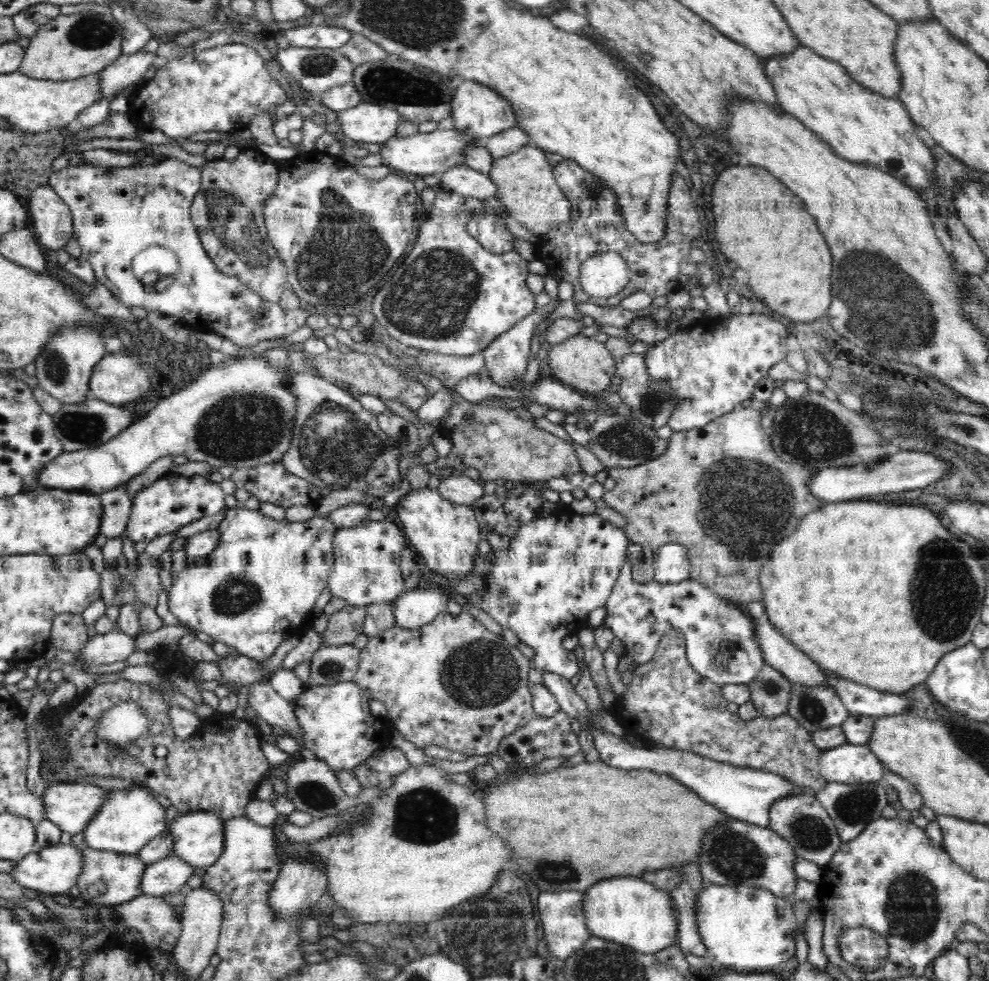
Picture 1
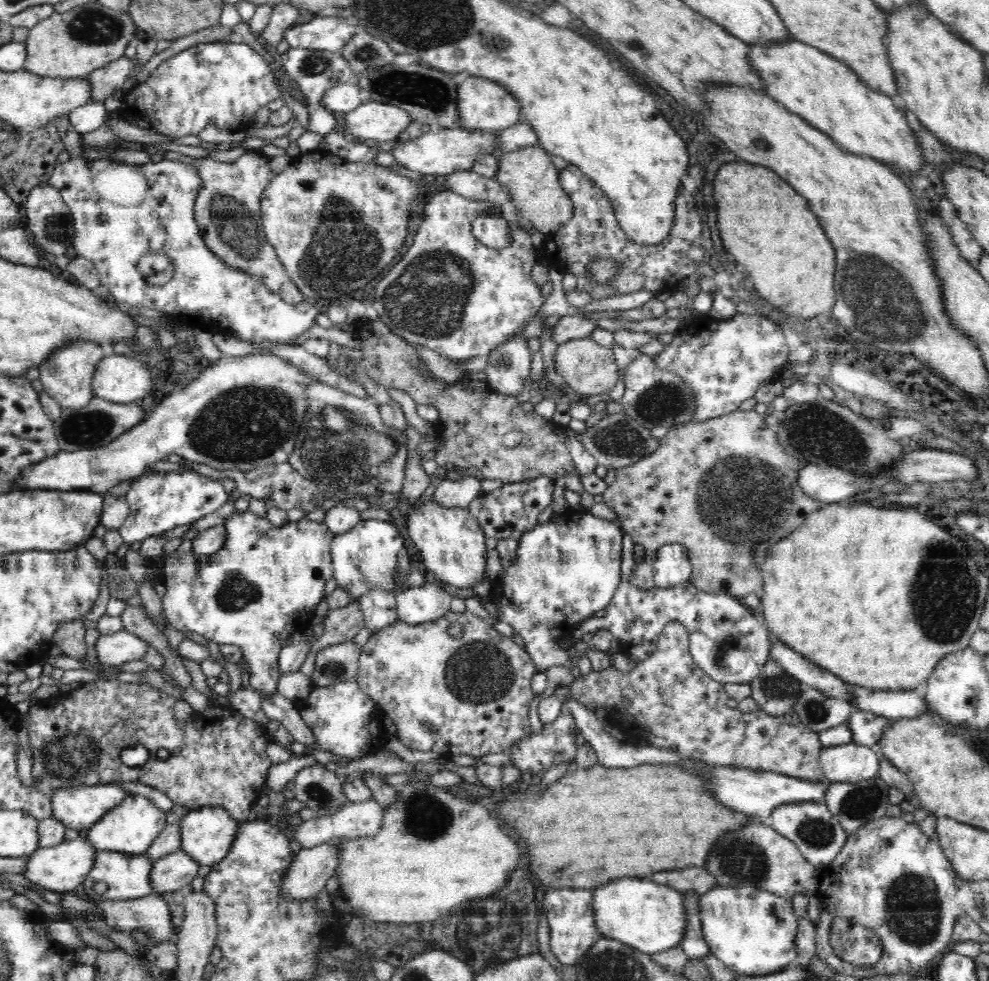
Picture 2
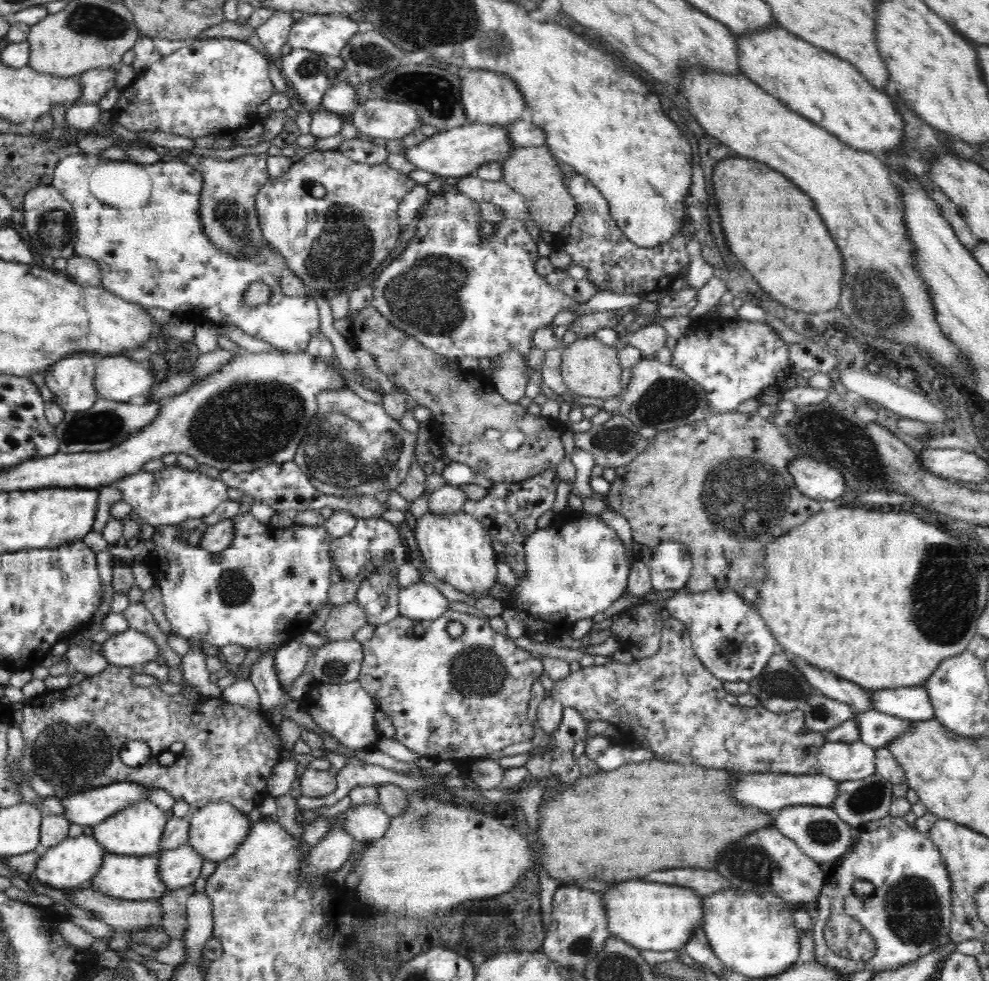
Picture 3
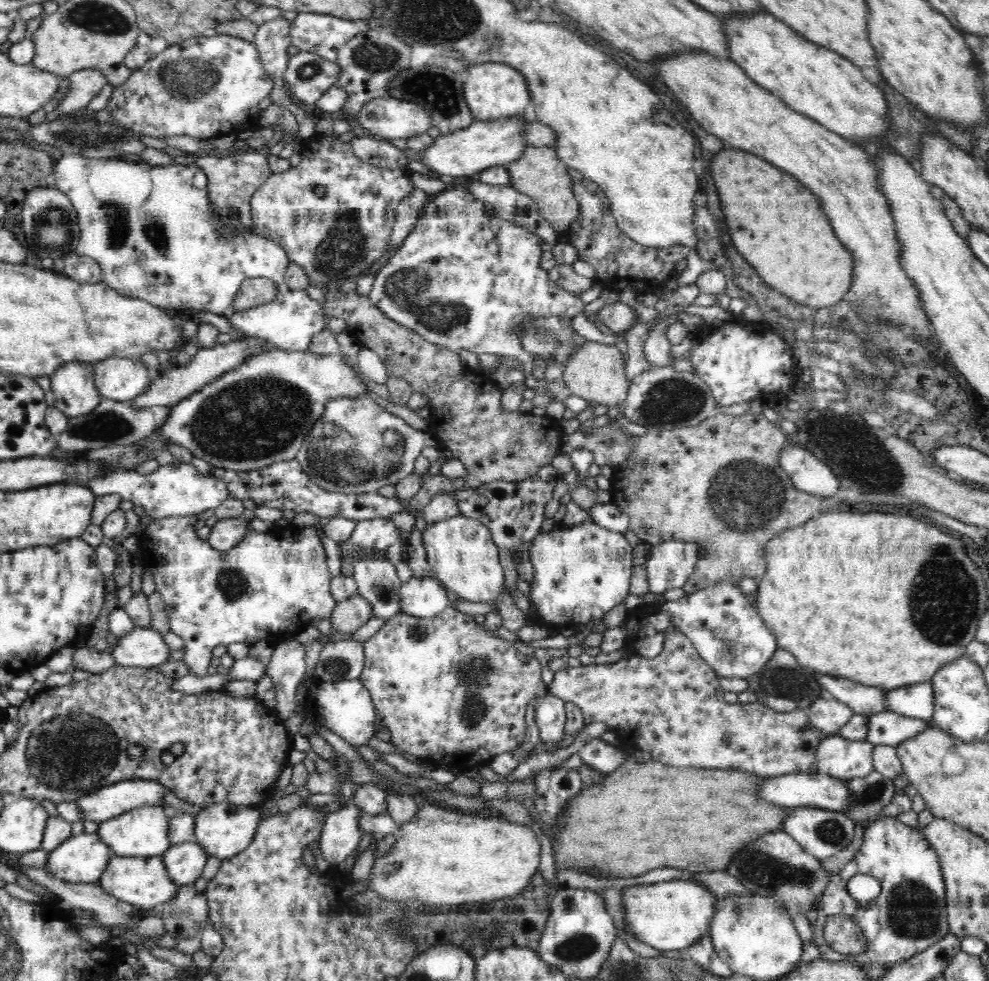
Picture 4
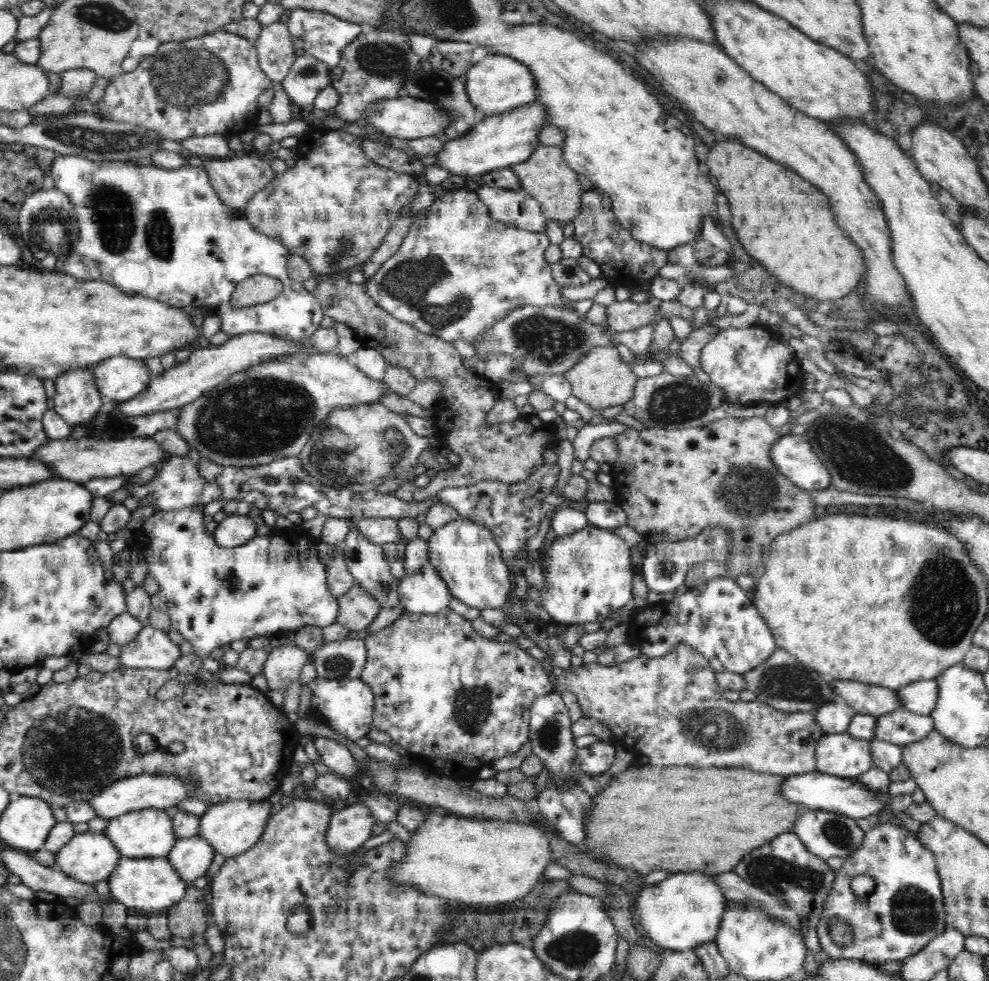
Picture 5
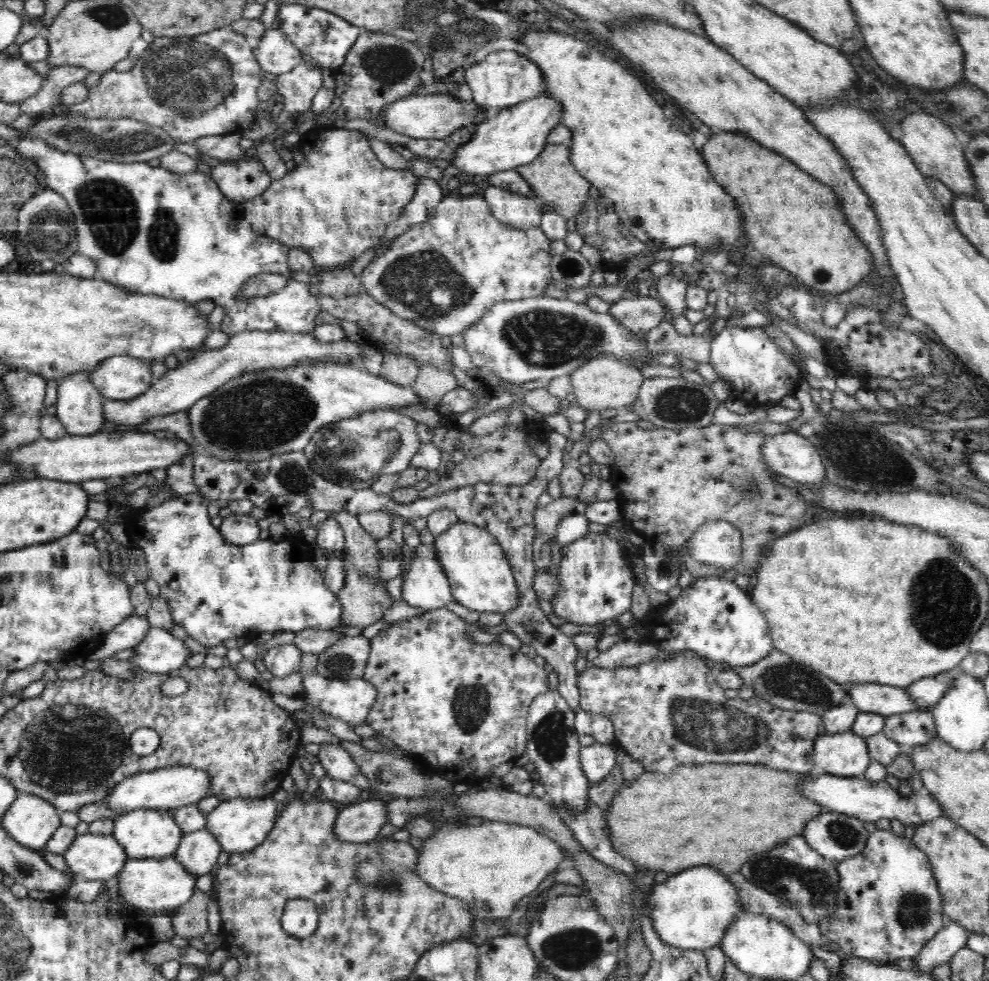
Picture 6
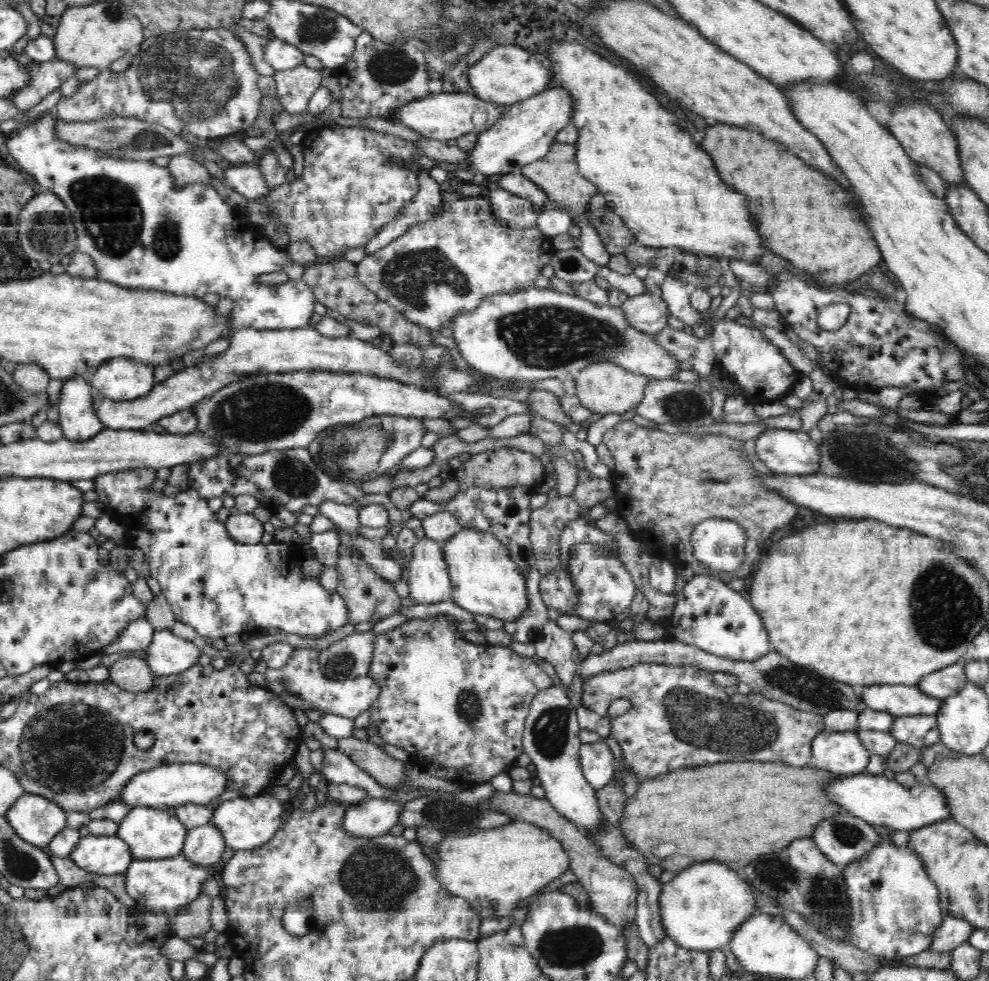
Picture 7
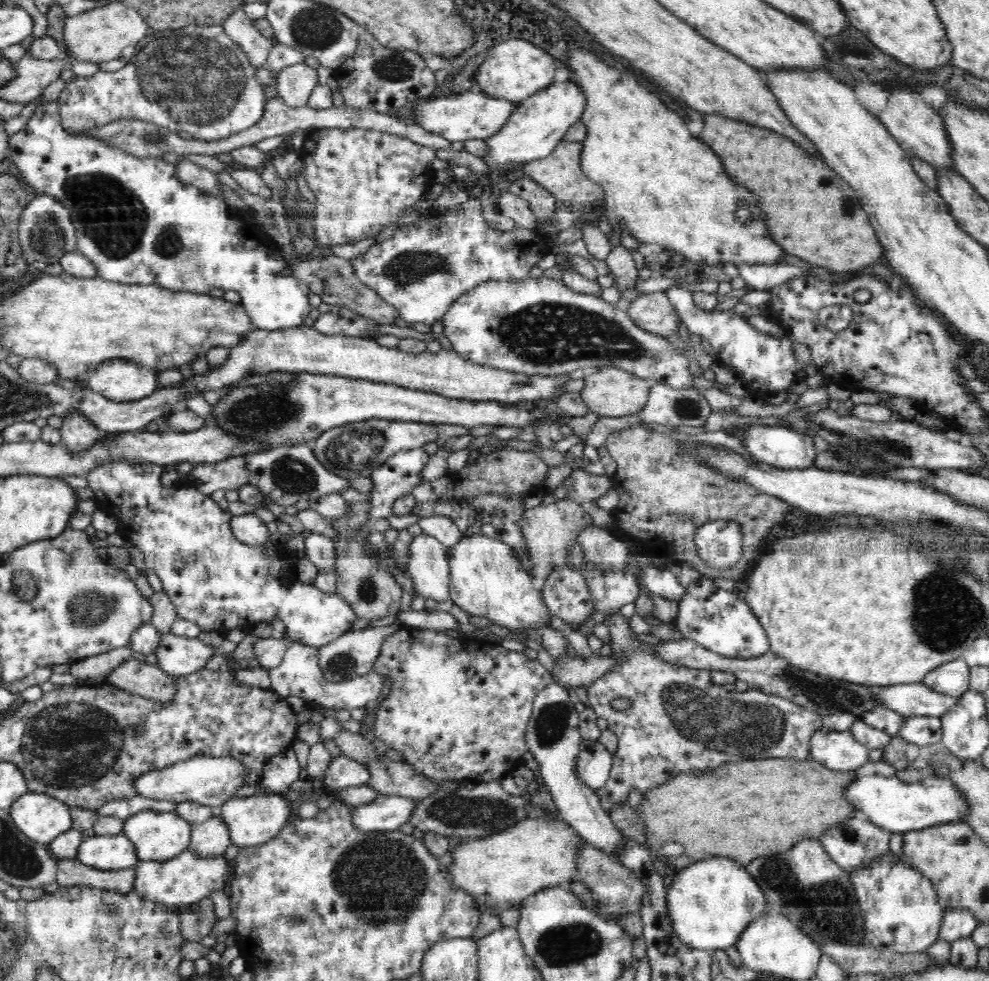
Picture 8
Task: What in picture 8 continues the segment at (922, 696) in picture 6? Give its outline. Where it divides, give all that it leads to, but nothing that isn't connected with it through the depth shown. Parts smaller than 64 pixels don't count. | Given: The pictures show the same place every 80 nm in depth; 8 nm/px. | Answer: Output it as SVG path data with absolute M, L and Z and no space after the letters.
M958 658L932 670L924 679L926 687L948 696L960 697L969 690L970 666Z

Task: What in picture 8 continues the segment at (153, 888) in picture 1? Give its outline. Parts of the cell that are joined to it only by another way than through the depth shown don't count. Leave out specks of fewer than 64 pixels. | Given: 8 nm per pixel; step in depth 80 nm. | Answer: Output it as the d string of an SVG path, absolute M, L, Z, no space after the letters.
M215 813L212 818L200 824L193 825L191 834L190 851L206 857L224 854L230 846L231 840L224 821Z

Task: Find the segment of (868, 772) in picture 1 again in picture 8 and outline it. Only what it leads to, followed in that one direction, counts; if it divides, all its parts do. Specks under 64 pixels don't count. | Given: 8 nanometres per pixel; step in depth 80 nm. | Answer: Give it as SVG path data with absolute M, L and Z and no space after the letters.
M822 728L810 739L810 760L830 770L856 770L869 762L869 749L850 731Z

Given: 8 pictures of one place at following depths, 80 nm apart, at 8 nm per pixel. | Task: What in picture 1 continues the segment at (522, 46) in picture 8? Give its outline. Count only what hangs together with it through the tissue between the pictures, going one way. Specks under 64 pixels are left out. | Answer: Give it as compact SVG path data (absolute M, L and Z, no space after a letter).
M464 80L454 91L451 116L455 130L471 136L472 139L484 140L486 137L501 134L515 125L515 114L510 103L495 90L478 81Z

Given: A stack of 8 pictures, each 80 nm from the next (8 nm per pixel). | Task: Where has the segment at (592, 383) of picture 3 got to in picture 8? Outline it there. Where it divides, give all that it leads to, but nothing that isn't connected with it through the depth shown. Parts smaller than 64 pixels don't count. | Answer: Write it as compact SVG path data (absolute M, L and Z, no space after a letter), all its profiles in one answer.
M600 367L593 374L585 376L580 391L584 404L591 413L601 417L619 418L628 415L640 414L645 409L646 401L649 398L650 388L657 383L654 379L643 379L632 373L627 373L618 367Z

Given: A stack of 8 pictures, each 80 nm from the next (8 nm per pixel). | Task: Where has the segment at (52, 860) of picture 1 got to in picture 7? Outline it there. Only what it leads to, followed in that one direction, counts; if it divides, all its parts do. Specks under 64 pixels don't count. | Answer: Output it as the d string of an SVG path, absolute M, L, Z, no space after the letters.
M92 834L82 837L69 857L88 874L98 876L125 872L134 859L130 847L119 836Z

